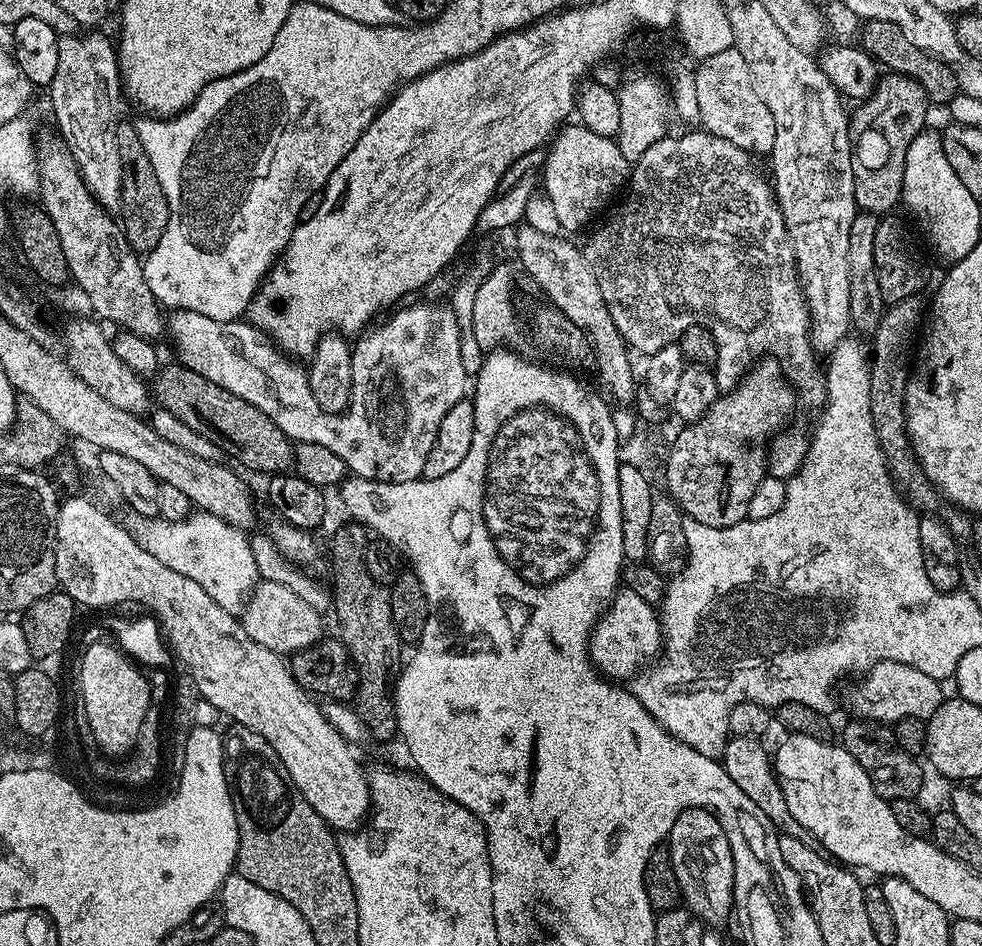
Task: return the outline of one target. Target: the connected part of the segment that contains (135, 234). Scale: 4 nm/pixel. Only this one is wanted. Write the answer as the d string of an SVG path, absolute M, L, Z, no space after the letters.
M122 122L118 126L118 154L122 158L122 229L124 238L137 254L147 254L158 246L158 238L166 234L166 222L170 218L168 199L162 190L162 182L158 182L158 174L154 174L154 166L150 163L150 154L146 154L146 146L142 146L142 138L138 138L136 125Z

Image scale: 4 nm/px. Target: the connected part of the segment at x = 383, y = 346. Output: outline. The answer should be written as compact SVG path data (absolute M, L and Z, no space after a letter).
M412 304L409 308L404 307L397 307L395 311L388 314L393 314L393 316L385 315L379 322L373 323L359 337L358 340L361 340L355 341L352 350L352 396L348 399L348 407L339 414L322 410L318 398L314 398L314 390L308 381L305 365L295 364L298 362L285 355L267 332L263 332L261 328L256 328L250 322L245 322L243 319L216 321L214 318L206 318L206 314L194 314L190 310L176 310L167 317L166 332L169 337L172 335L172 344L176 347L177 354L180 355L177 356L179 363L183 364L185 368L202 374L202 378L210 378L210 382L214 382L214 386L222 386L222 390L230 390L230 394L238 394L238 398L246 398L246 402L250 402L250 406L258 406L258 410L262 410L262 414L266 414L266 418L270 418L270 422L274 422L274 426L278 426L278 430L282 430L282 434L286 434L289 440L317 443L319 446L332 450L342 460L351 475L361 476L367 480L410 484L413 480L423 477L426 458L436 441L438 426L442 426L442 418L446 418L446 414L450 414L452 407L460 400L465 399L467 392L464 391L467 388L469 391L470 376L462 364L462 346L460 345L462 331L451 308L444 304L443 306L440 304Z

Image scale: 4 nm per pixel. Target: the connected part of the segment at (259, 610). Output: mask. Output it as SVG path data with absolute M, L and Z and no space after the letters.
M268 580L256 584L242 609L246 634L258 642L259 646L281 654L295 654L315 645L321 639L320 631L324 628L320 618L322 616L319 611L309 606L286 585Z

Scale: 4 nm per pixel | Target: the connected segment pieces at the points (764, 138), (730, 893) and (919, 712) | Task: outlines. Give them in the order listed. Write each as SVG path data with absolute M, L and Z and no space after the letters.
M734 46L714 57L708 57L695 65L697 80L698 120L703 131L713 132L718 138L726 138L726 142L734 142L744 152L771 153L774 146L774 118L762 102L754 82L750 78L750 70L746 70L746 58Z
M685 808L670 830L666 847L678 874L681 897L687 907L708 926L720 926L734 912L734 862L730 842L715 812L706 808Z
M879 660L873 668L859 677L860 685L852 696L852 704L865 721L877 725L894 726L902 718L918 718L927 721L929 716L938 710L938 706L946 699L941 681L930 678L930 674L922 674L922 670L914 670L914 666L906 666L902 662Z

